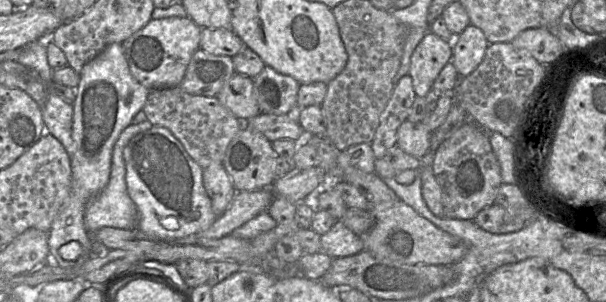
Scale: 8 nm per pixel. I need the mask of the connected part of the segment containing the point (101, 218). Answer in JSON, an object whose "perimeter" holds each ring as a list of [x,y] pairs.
{"perimeter":[[[148,119],[138,124],[131,123],[121,132],[118,137],[113,147],[109,182],[97,196],[90,200],[85,209],[84,224],[90,234],[97,232],[103,227],[112,227],[124,230],[132,230],[137,228],[138,210],[127,191],[125,179],[126,167],[123,151],[132,137],[138,133],[149,130],[152,126],[154,125]]]}

